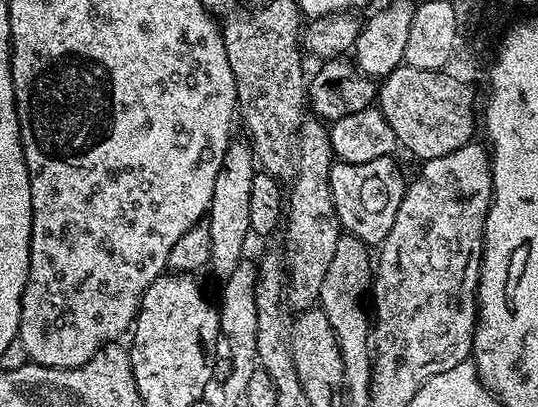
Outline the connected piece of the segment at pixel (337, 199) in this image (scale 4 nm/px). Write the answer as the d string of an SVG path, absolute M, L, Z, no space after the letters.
M395 157L366 160L366 164L350 164L333 161L328 173L330 196L334 200L336 215L347 233L365 242L369 248L379 247L386 240L390 228L394 228L394 216L398 216L398 204L406 189L406 177L395 162Z

